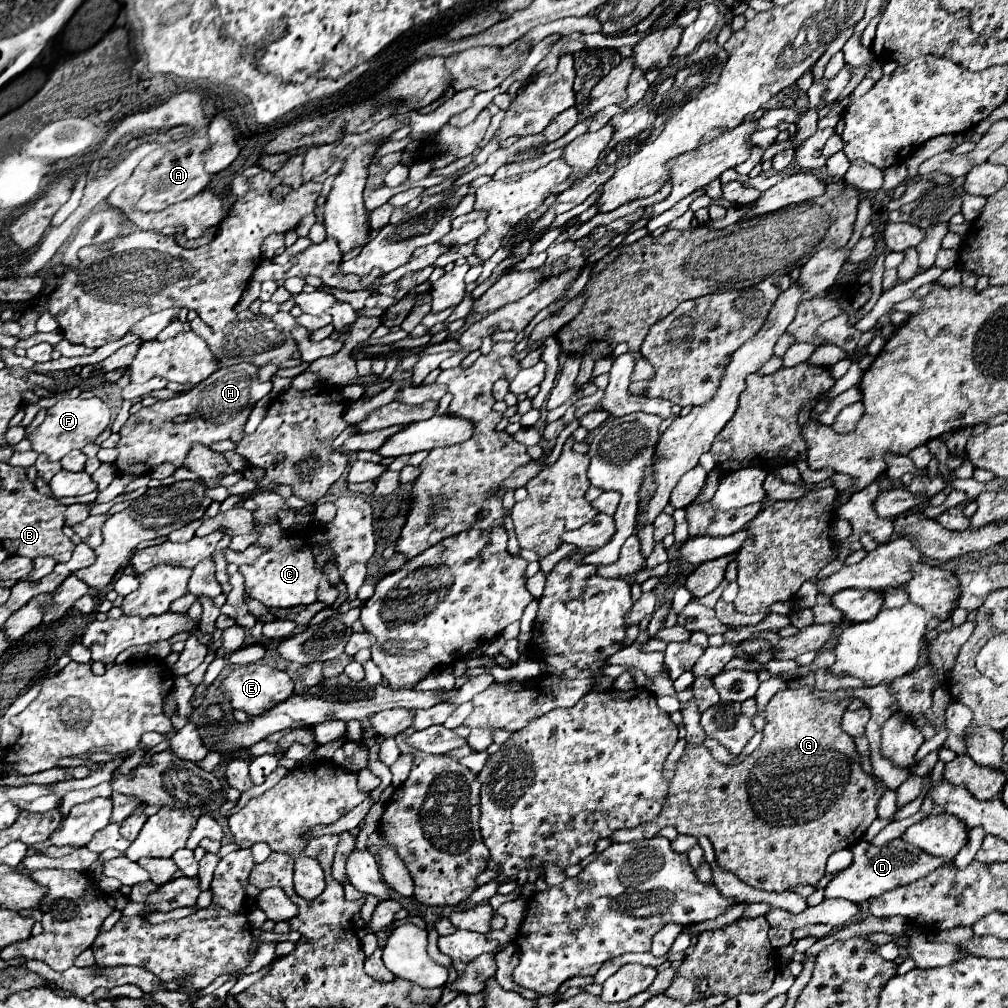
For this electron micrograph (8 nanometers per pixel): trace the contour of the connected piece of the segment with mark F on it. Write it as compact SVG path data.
M60 398L52 408L46 412L46 420L32 432L32 448L38 454L46 454L48 460L62 460L70 450L82 450L86 444L94 442L98 434L102 434L110 424L110 408L100 398Z

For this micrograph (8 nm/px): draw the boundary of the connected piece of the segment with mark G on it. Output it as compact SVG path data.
M810 670L798 680L806 684L802 688L786 688L774 694L768 702L764 716L766 728L762 744L734 766L718 762L706 746L686 744L682 758L676 762L674 778L670 782L670 794L662 806L662 812L642 826L632 830L616 830L612 842L632 842L654 838L664 826L674 826L678 834L708 836L714 846L716 860L724 872L736 874L752 888L766 892L784 892L790 884L814 886L826 872L826 860L832 852L852 848L862 840L866 828L876 820L876 804L882 796L882 788L874 784L874 776L868 776L856 754L854 740L842 730L842 714L854 698L822 700L812 692L816 672Z

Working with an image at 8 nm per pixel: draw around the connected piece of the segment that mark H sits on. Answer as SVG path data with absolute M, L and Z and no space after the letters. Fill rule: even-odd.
M248 362L238 366L224 366L218 368L210 378L200 382L188 392L182 392L176 398L156 402L154 406L142 408L140 412L132 414L128 422L120 430L120 442L116 446L118 458L116 468L120 474L142 476L154 470L160 464L174 464L176 468L184 466L184 460L192 448L192 444L212 446L216 442L228 440L234 430L242 430L254 404L272 392L272 382L258 380L258 366ZM210 402L210 408L206 406ZM186 414L186 422L174 422L176 416Z

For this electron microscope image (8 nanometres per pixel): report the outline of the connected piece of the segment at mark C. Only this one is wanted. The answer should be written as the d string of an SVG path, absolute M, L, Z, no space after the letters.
M264 492L264 494L256 494L252 500L256 502L254 532L258 534L252 546L262 546L266 548L266 552L260 558L256 558L252 564L240 566L238 572L246 580L244 582L246 592L254 600L266 606L294 608L294 606L312 604L316 602L320 580L328 580L326 568L330 564L338 564L338 572L342 578L348 566L356 562L366 564L374 556L376 540L374 540L374 528L372 528L372 508L360 494L340 496L334 502L336 516L332 522L310 524L302 530L282 528L278 512L290 510L284 496L276 492Z

